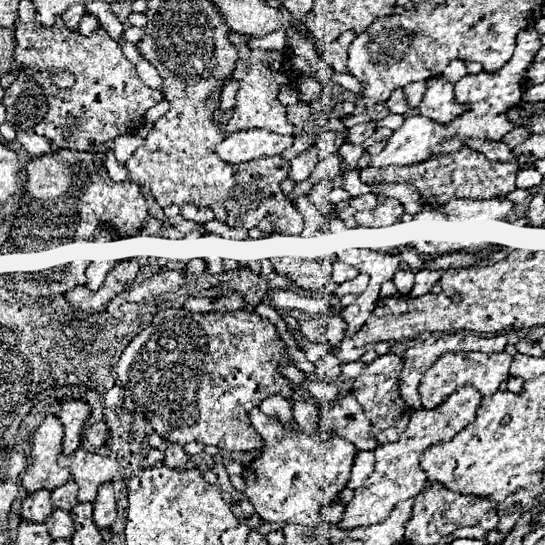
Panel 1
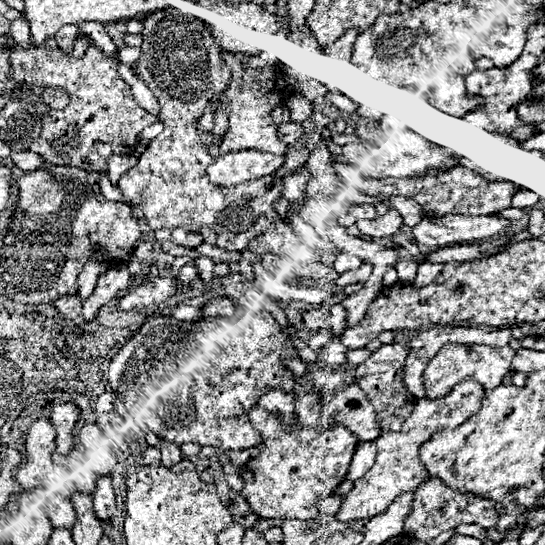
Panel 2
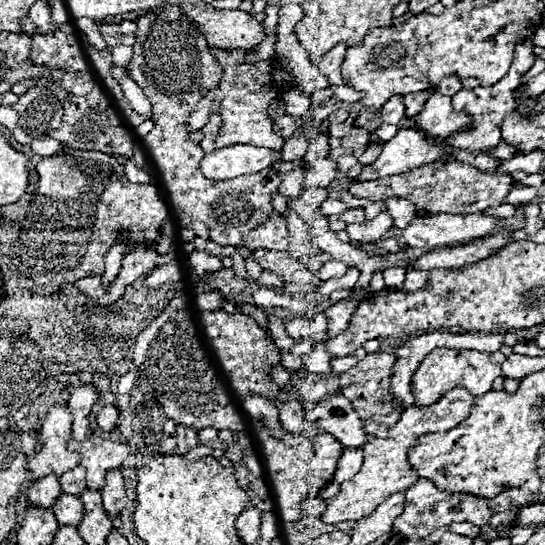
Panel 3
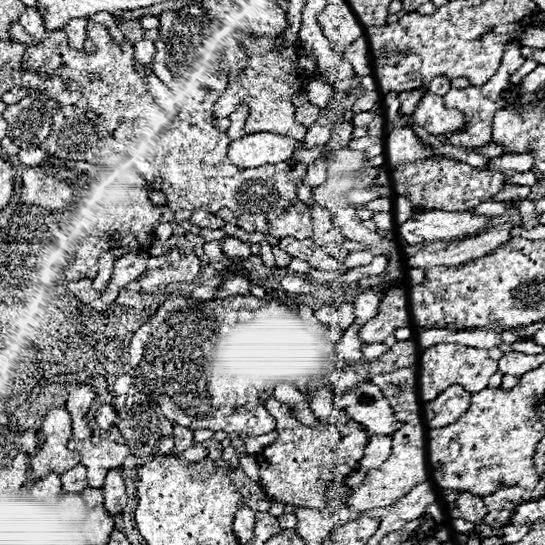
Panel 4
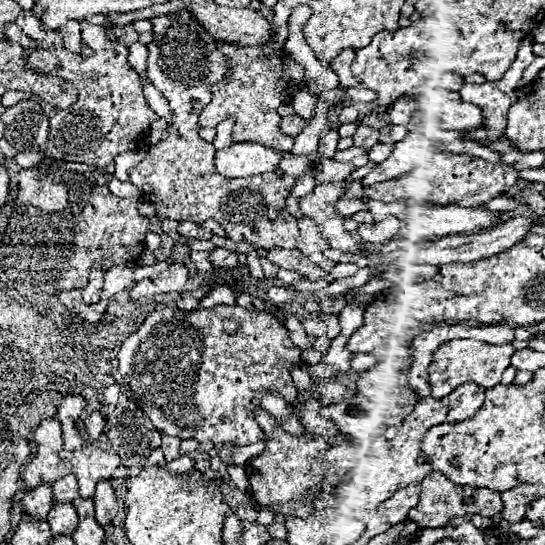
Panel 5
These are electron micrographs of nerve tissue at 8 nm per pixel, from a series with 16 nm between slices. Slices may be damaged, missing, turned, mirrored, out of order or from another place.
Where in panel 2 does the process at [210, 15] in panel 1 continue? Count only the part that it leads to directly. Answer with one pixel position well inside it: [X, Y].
[180, 61]

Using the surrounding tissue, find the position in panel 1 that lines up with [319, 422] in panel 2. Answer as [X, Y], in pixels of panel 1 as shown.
[319, 432]

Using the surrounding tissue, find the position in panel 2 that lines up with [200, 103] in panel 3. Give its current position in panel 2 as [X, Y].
[207, 106]

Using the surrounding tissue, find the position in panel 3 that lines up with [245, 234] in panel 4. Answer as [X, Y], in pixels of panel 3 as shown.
[217, 247]

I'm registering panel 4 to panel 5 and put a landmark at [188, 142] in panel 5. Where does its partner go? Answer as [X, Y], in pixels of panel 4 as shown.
[201, 132]

